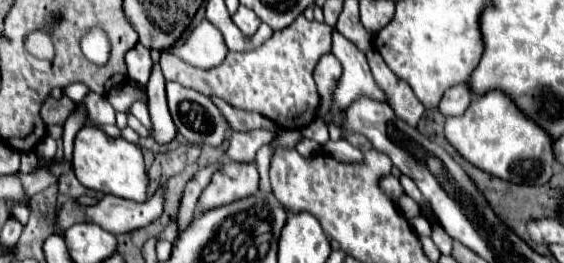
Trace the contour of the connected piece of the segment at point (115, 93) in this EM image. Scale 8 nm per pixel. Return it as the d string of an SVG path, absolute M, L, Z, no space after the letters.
M128 82L113 87L106 96L109 103L118 112L129 112L131 104L136 101L146 103L146 90L139 89Z

